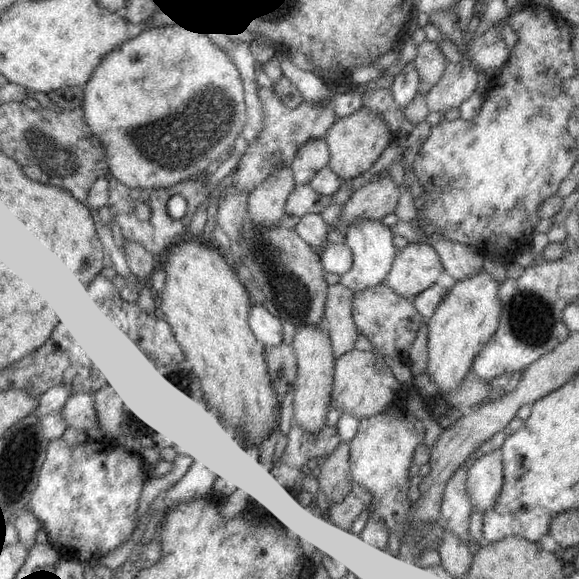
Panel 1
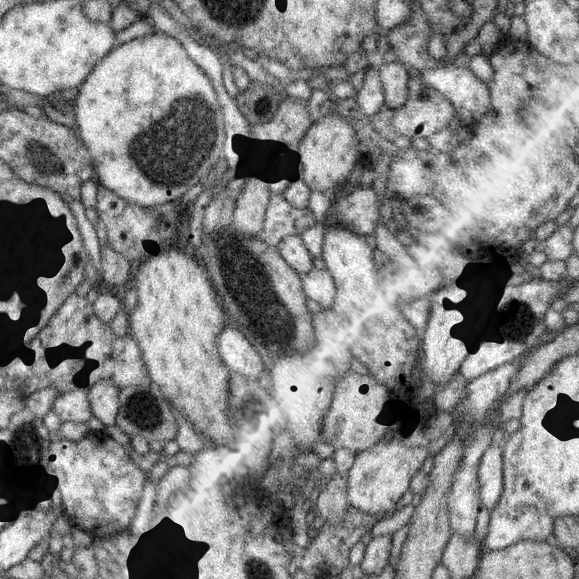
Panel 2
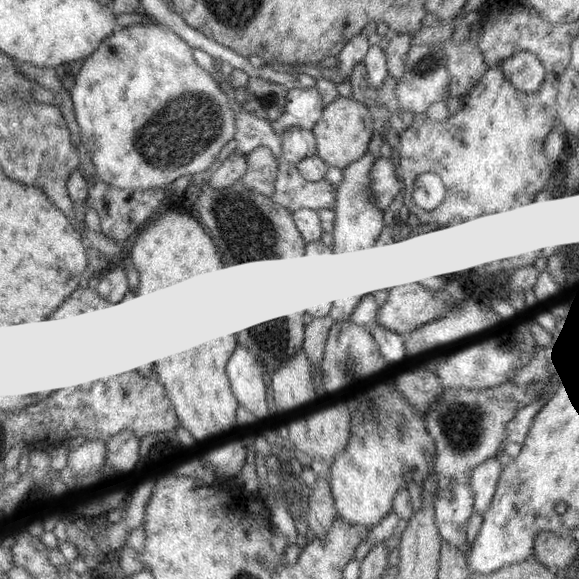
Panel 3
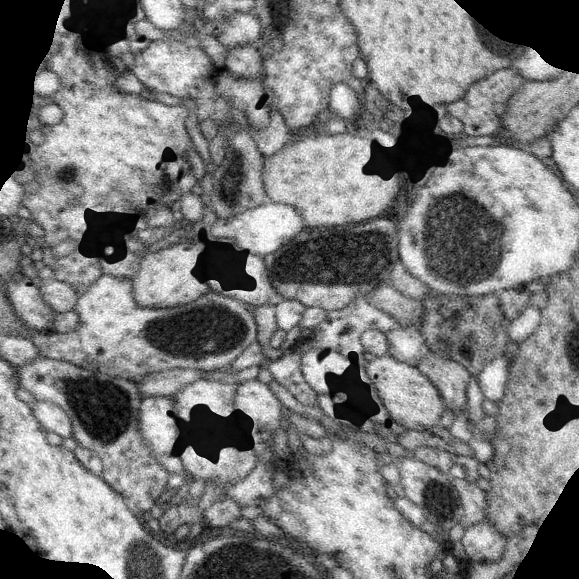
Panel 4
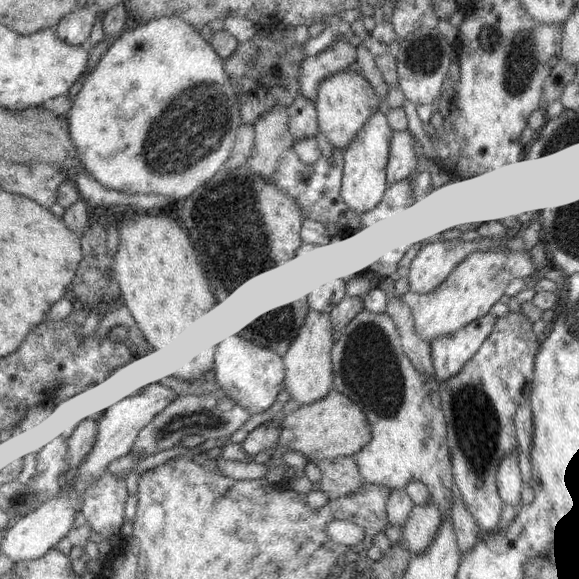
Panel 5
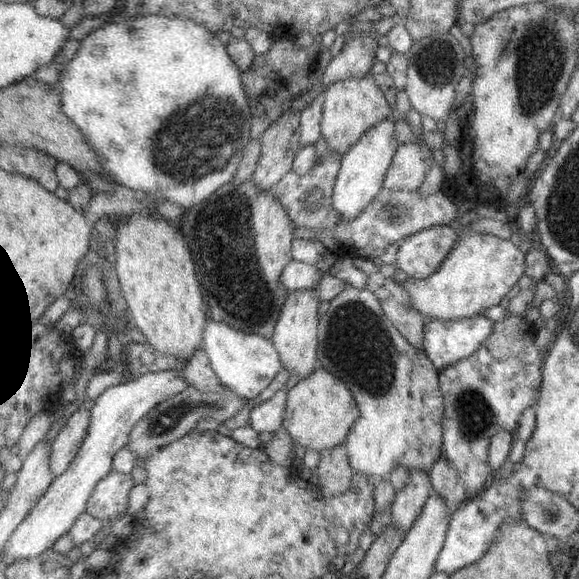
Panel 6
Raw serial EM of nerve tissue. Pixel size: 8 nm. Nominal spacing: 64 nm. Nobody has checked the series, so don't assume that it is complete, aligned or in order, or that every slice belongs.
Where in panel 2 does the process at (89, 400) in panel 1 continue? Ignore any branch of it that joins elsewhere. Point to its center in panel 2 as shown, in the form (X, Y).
(73, 407)

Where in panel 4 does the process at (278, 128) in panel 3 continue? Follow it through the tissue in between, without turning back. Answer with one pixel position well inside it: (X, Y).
(449, 378)

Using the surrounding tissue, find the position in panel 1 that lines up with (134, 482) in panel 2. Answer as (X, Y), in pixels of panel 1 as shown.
(126, 493)

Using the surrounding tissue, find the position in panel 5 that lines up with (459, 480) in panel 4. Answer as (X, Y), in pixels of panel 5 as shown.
(395, 45)

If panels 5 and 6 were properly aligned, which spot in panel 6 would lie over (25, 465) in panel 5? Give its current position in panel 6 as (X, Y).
(18, 462)

